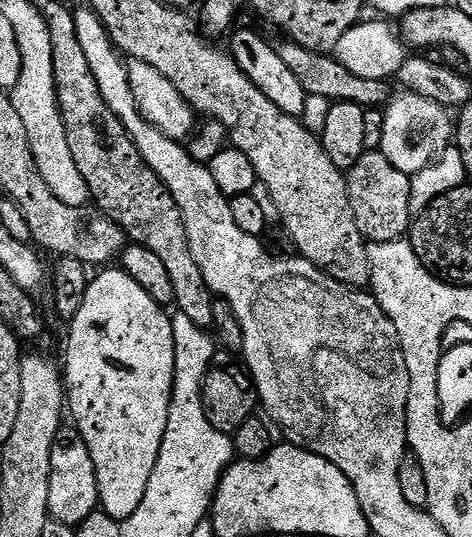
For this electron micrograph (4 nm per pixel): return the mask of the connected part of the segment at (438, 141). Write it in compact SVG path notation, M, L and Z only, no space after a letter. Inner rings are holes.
M402 90L384 108L383 141L379 148L382 155L404 175L414 176L417 171L438 162L451 146L455 135L455 123L450 112L427 97L419 97L414 91Z

